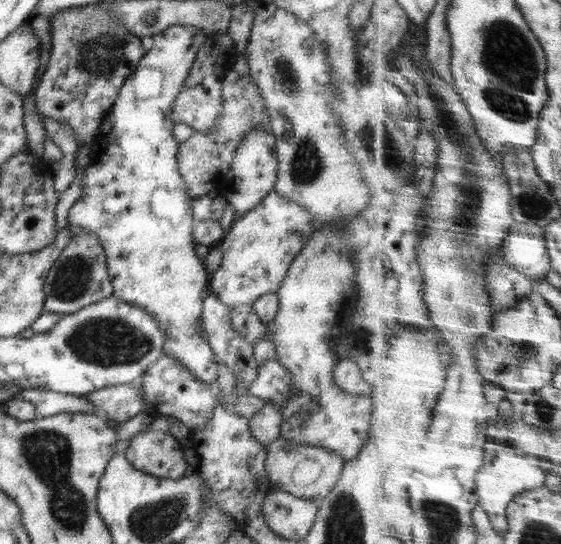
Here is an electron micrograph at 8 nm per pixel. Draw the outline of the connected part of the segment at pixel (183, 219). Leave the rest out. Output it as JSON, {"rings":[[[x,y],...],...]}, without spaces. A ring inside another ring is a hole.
{"rings":[[[182,25],[152,35],[152,48],[144,53],[136,70],[120,88],[98,131],[110,143],[88,144],[91,162],[83,175],[81,196],[69,209],[67,222],[94,233],[105,250],[107,271],[113,286],[111,296],[139,306],[151,314],[165,332],[163,352],[179,360],[200,382],[211,383],[219,377],[219,368],[209,342],[199,333],[208,272],[195,251],[197,243],[193,228],[196,220],[190,207],[193,197],[188,194],[186,183],[179,173],[179,142],[172,134],[175,100],[205,37],[198,28]]]}

